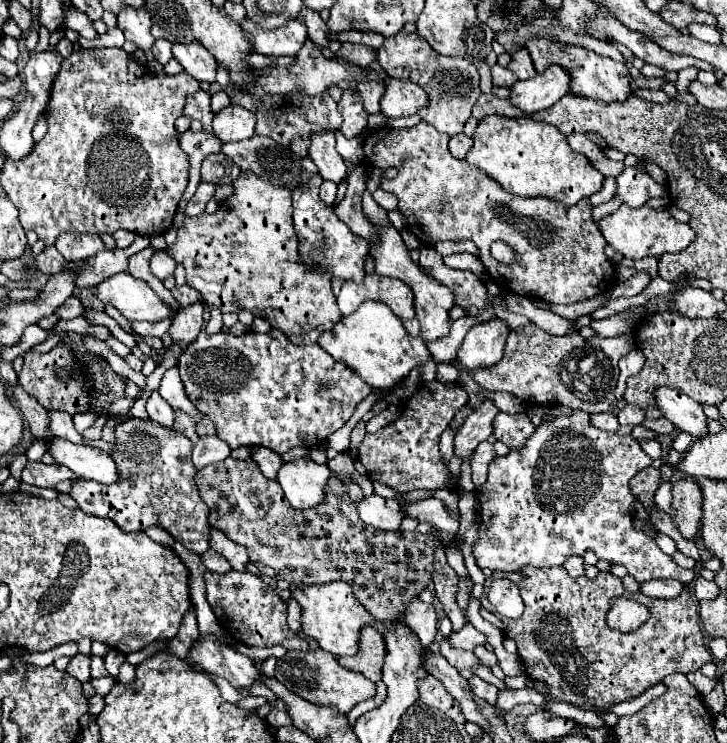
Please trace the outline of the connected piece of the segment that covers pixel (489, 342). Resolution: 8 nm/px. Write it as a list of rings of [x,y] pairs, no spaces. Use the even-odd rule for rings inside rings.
[[[498,317],[474,325],[466,333],[462,347],[458,349],[458,361],[462,361],[470,369],[494,365],[502,359],[508,329],[508,323]]]

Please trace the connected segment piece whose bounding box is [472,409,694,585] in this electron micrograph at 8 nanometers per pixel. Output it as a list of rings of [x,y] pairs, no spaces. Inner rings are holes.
[[[582,409],[544,421],[528,437],[526,447],[514,449],[504,457],[494,457],[490,463],[488,481],[476,493],[480,501],[478,539],[472,545],[476,565],[490,571],[518,571],[524,565],[554,567],[564,565],[570,555],[582,557],[586,551],[594,551],[598,559],[624,565],[638,583],[650,579],[678,579],[684,585],[690,583],[694,571],[678,567],[670,555],[660,551],[654,539],[638,531],[632,523],[630,505],[634,503],[634,495],[630,491],[630,475],[650,463],[652,459],[640,449],[632,435],[594,427],[590,423],[590,413]]]

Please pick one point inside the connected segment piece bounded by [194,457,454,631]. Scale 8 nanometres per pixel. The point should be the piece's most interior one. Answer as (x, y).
(386, 569)

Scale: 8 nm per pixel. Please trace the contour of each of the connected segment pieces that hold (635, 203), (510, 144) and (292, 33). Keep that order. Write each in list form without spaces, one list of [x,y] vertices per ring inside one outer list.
[[[640,159],[634,167],[624,169],[616,181],[618,181],[618,191],[616,195],[622,197],[622,203],[630,207],[642,207],[650,197],[664,197],[666,191],[662,185],[658,185],[650,173],[644,169],[646,161]]]
[[[498,115],[484,117],[474,131],[474,145],[466,153],[466,161],[494,177],[508,193],[516,193],[518,197],[554,197],[564,205],[576,205],[582,197],[594,195],[596,191],[602,189],[604,181],[604,175],[584,155],[570,149],[566,137],[558,129],[554,129],[554,125],[530,121],[528,117],[522,119],[508,119]]]
[[[248,17],[242,19],[242,29],[246,29],[246,37],[254,41],[256,53],[268,55],[268,57],[282,57],[282,55],[296,55],[300,47],[306,41],[306,25],[300,21],[288,21],[286,25],[274,29],[274,31],[264,31],[258,27],[258,23],[250,21]]]

